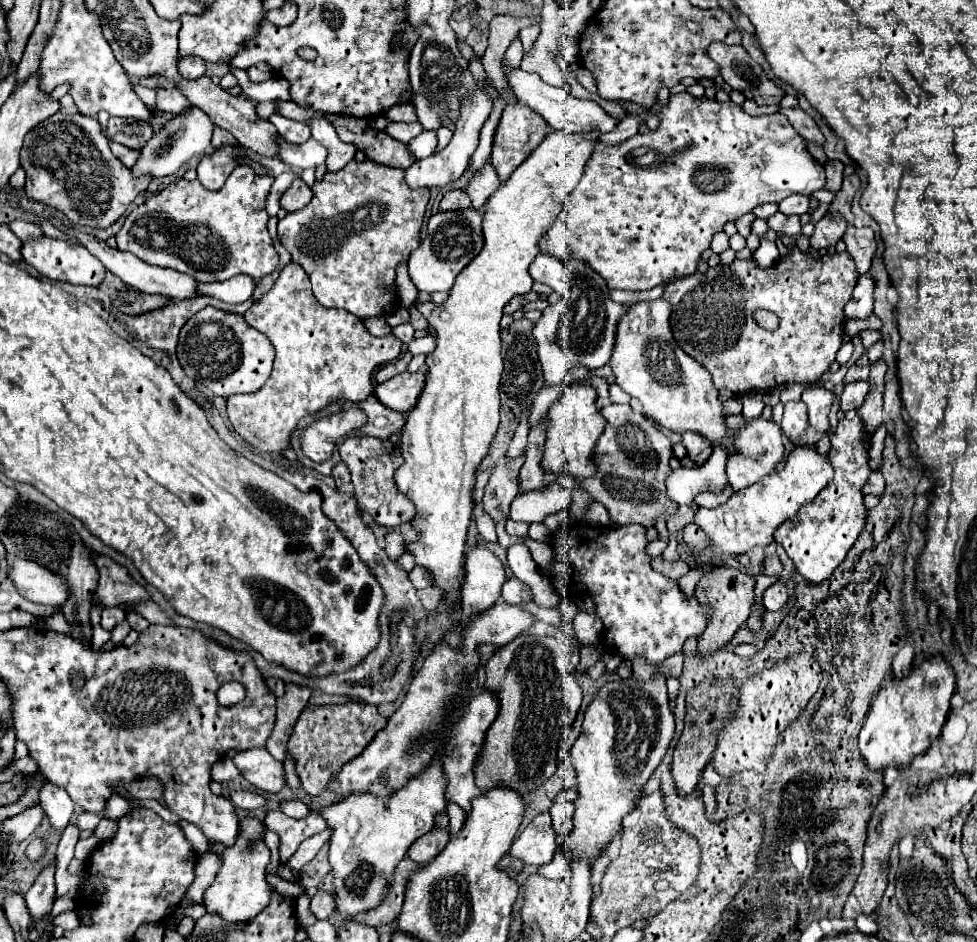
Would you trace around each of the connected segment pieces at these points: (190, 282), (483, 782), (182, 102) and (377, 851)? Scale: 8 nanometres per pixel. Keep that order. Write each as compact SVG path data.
M52 220L52 224L60 230L64 230L66 234L70 236L76 236L78 242L90 250L94 256L98 256L98 260L106 266L106 270L110 270L112 274L116 274L126 286L130 288L136 288L138 292L144 292L144 294L160 294L160 296L166 296L166 298L174 298L174 300L194 300L196 296L200 296L198 292L198 280L188 276L188 274L180 274L176 270L170 270L170 268L160 268L160 266L150 266L150 264L144 264L142 260L138 260L136 256L132 256L130 252L120 252L120 250L114 250L110 248L106 242L94 238L94 236L88 236L88 234L82 234L78 230L72 230L72 228L66 228L62 226L58 220Z
M520 634L516 640L510 644L498 648L498 652L486 662L486 688L494 694L500 704L498 716L492 722L492 726L486 732L484 740L484 752L478 760L476 766L476 786L482 792L488 792L488 788L496 786L506 786L506 788L516 788L518 794L530 794L534 792L540 784L544 784L548 778L556 774L556 764L558 764L558 746L562 736L566 734L568 726L574 724L576 714L580 710L582 702L582 690L574 676L562 676L556 670L554 664L554 642L556 638L540 638L540 636L530 636L530 634Z
M158 88L158 100L156 100L156 110L170 112L170 114L180 114L184 108L188 108L188 100L178 92L178 90L166 90Z
M436 756L420 780L410 780L390 800L376 800L372 794L354 794L338 804L318 810L328 822L328 828L332 828L332 892L336 898L336 912L342 918L352 920L386 900L394 868L406 856L408 848L434 828L434 816L444 808L444 772L440 756Z

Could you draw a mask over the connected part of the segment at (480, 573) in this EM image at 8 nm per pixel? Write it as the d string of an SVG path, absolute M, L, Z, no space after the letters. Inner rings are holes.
M472 546L466 556L466 582L460 588L464 612L480 612L490 608L498 598L504 584L502 562L486 548Z

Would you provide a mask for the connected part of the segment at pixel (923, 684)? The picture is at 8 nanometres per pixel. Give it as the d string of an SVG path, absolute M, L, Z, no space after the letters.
M940 656L924 660L902 680L886 680L858 734L858 748L868 770L884 772L890 764L904 768L916 756L924 754L940 738L940 730L948 718L952 694L954 672Z

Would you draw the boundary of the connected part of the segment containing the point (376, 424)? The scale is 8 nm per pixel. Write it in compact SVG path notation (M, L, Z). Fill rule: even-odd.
M374 394L358 402L358 406L364 408L368 416L368 424L360 428L360 436L374 436L388 440L392 434L398 434L404 428L404 414L386 408Z

